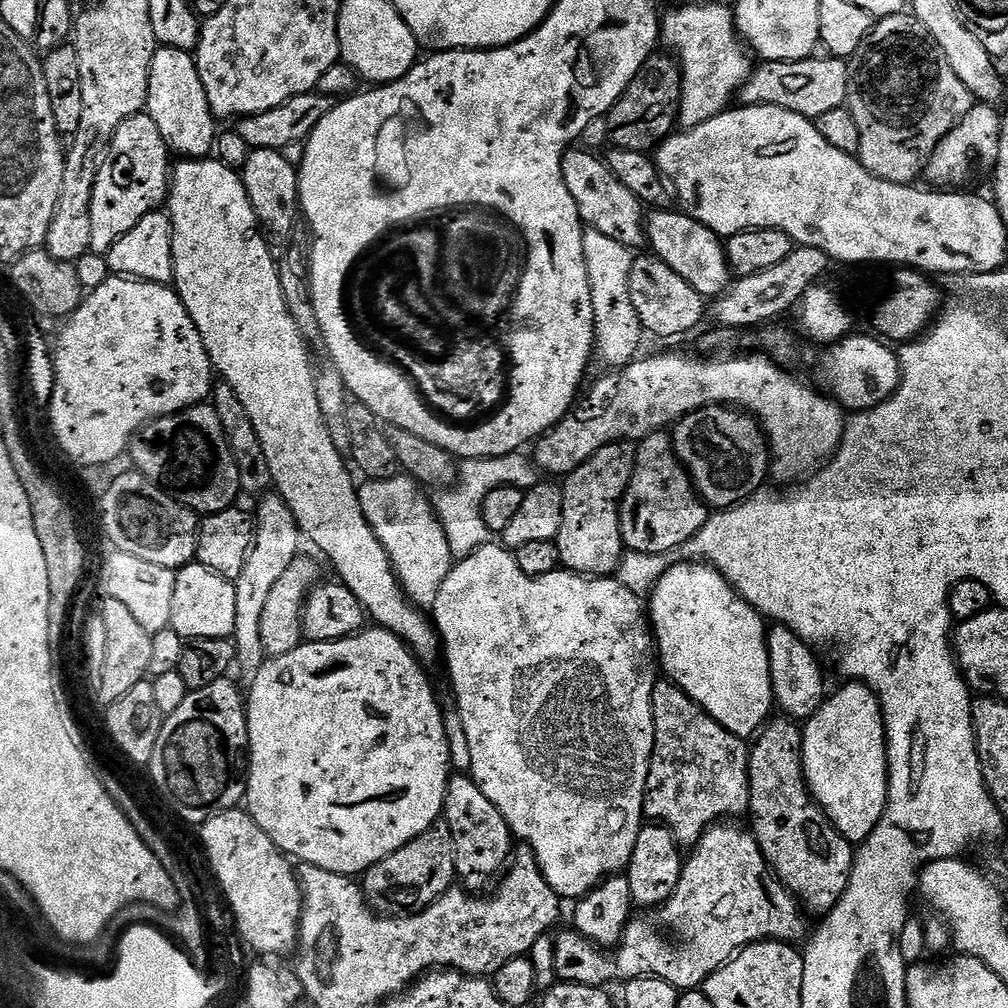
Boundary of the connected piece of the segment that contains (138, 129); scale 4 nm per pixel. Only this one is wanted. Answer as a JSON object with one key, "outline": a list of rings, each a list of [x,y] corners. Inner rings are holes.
{"outline":[[[141,114],[126,118],[126,122],[122,122],[122,126],[118,128],[112,139],[112,147],[108,150],[108,159],[105,160],[94,184],[94,198],[90,204],[90,246],[92,251],[99,256],[107,256],[109,250],[114,246],[114,242],[118,242],[118,238],[122,238],[122,234],[130,234],[130,230],[134,230],[134,226],[138,226],[138,222],[142,218],[146,218],[146,214],[157,211],[167,201],[170,187],[168,159],[170,159],[168,147],[158,126],[154,126],[154,118]]]}

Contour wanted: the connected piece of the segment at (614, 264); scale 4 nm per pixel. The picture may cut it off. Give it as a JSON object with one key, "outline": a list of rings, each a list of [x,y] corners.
{"outline":[[[588,228],[582,238],[582,254],[586,254],[586,274],[590,282],[590,302],[594,306],[594,322],[596,323],[596,346],[594,349],[598,360],[609,364],[612,370],[619,370],[637,359],[640,339],[646,336],[638,318],[638,310],[634,310],[634,302],[630,302],[630,270],[633,253],[626,245],[606,238],[594,228]]]}

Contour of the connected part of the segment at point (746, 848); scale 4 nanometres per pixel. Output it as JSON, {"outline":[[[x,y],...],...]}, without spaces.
{"outline":[[[717,822],[709,827],[704,837],[687,853],[680,881],[672,897],[657,908],[633,915],[613,952],[601,950],[581,932],[557,931],[554,936],[554,966],[557,977],[566,984],[604,988],[611,980],[627,982],[643,976],[653,976],[670,982],[670,986],[678,990],[696,990],[706,983],[710,974],[714,974],[722,965],[734,959],[749,944],[756,944],[760,940],[796,942],[804,932],[803,918],[805,919],[797,901],[789,895],[768,867],[768,862],[751,831],[744,829],[743,832],[732,824],[735,823]]]}

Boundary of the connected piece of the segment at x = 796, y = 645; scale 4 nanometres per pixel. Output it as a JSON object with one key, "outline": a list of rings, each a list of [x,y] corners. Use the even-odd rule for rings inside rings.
{"outline":[[[783,626],[767,629],[768,653],[770,654],[770,674],[772,675],[772,694],[774,704],[785,717],[796,722],[806,722],[823,706],[826,699],[824,692],[824,672],[816,661],[813,649],[798,634]]]}

